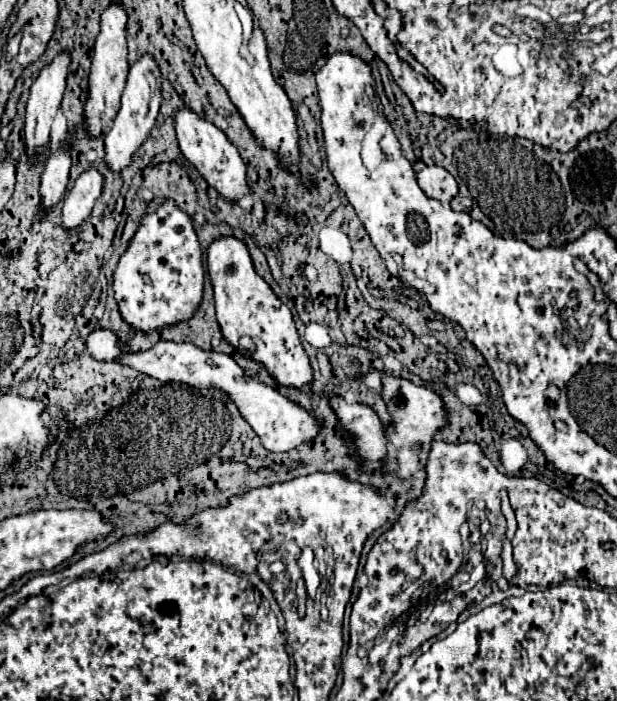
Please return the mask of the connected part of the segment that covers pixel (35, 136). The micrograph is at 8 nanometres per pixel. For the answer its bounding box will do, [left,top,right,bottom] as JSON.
[25,52,69,156]

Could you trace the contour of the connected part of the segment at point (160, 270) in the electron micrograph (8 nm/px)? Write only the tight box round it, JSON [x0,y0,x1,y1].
[113,200,205,334]

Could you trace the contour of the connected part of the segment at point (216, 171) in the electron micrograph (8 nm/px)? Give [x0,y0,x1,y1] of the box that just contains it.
[175,108,251,202]

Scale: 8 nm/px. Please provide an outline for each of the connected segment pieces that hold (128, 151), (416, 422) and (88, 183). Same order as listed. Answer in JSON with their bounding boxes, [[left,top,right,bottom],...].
[[105,56,161,172],[381,374,447,476],[61,170,103,230]]

